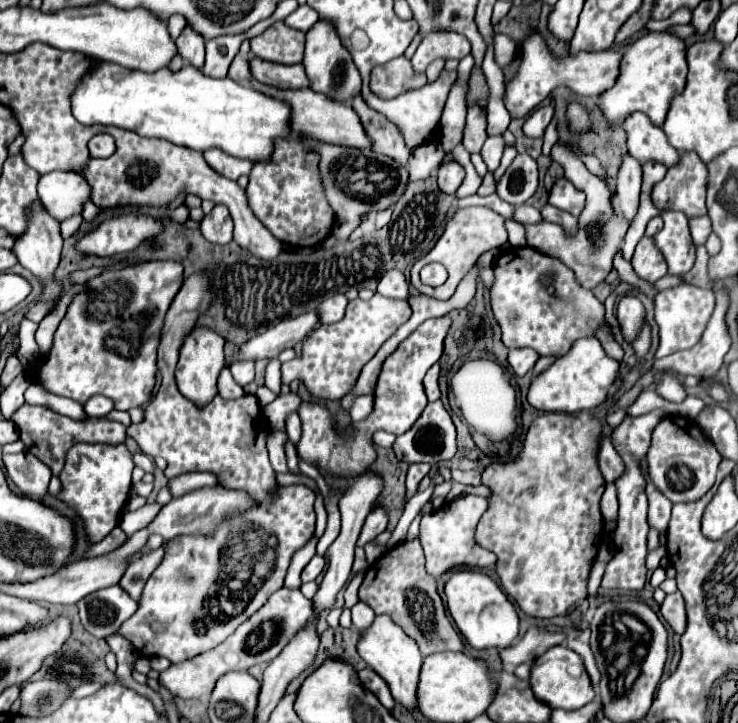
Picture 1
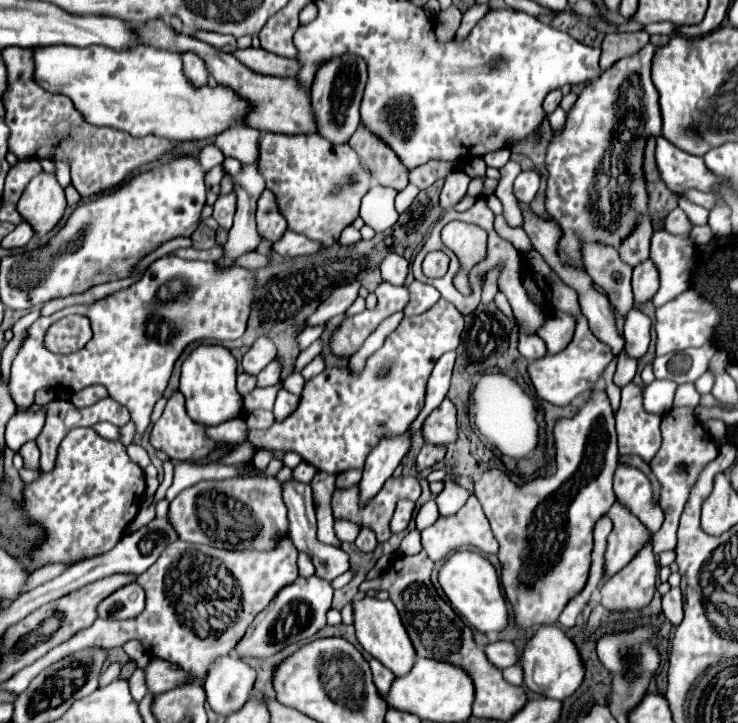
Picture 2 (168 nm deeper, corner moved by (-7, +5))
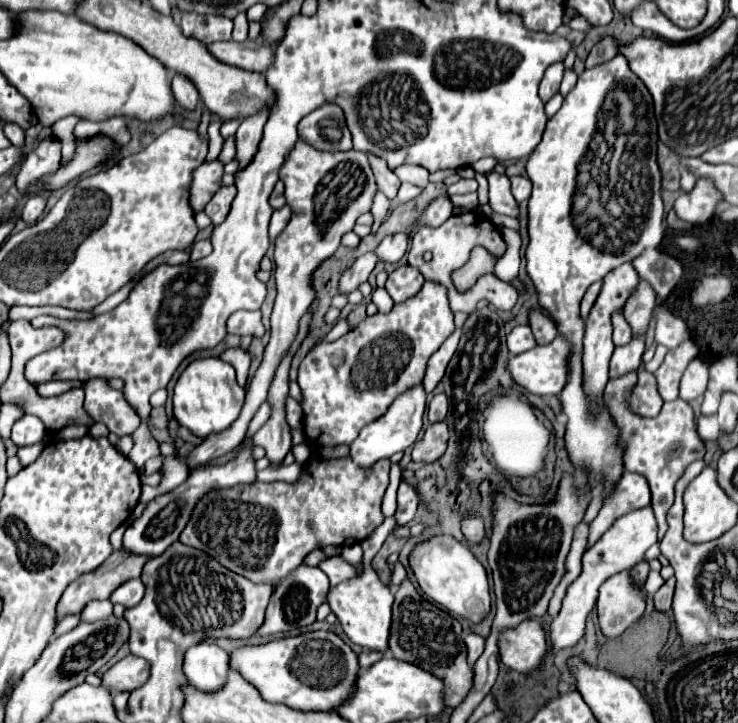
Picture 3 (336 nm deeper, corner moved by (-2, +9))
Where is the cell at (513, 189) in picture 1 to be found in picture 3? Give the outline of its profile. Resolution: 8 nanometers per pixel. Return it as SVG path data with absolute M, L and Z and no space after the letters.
M512 176L510 182L512 182L512 196L516 198L516 202L524 202L524 200L528 200L530 190L532 190L530 180L528 180L526 176Z

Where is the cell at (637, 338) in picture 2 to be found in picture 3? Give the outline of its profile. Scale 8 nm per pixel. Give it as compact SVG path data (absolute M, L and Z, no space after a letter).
M632 338L630 344L626 346L618 346L612 354L612 360L610 360L610 380L614 378L620 378L628 372L636 372L642 364L642 352L644 352L644 338Z

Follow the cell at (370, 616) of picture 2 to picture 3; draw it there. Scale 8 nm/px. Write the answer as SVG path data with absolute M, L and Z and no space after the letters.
M368 566L364 570L364 576L346 580L334 588L330 588L326 602L330 604L332 612L342 624L344 634L358 646L370 648L370 650L388 650L388 634L390 634L390 616L392 616L392 602L394 596L386 584L380 582L378 574Z

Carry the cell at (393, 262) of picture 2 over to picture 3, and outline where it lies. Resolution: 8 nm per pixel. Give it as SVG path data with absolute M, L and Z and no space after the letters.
M398 232L398 234L392 234L392 236L386 236L380 246L376 248L376 254L380 260L386 260L386 262L398 262L408 250L408 234L404 232Z

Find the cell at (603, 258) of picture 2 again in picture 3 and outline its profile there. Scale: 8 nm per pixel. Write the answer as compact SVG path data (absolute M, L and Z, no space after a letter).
M616 312L616 316L612 318L612 324L614 324L614 344L616 344L616 346L628 344L628 340L632 338L632 334L630 334L630 326L628 326L628 322L624 320L622 312Z

